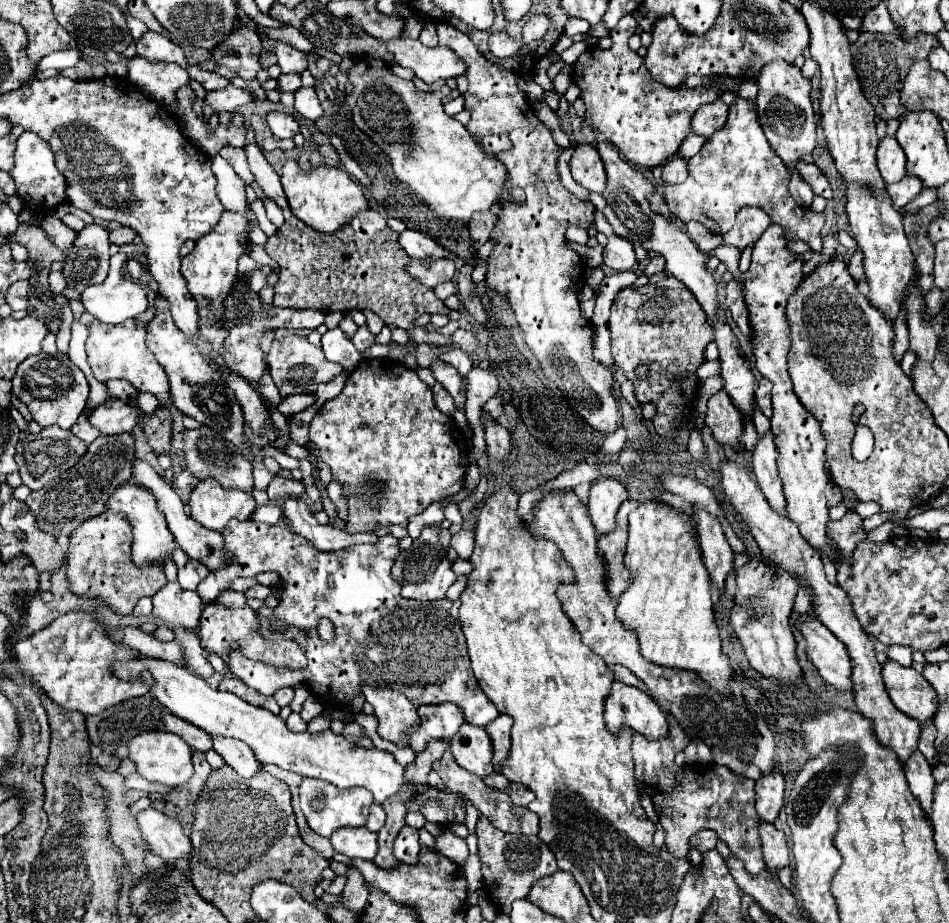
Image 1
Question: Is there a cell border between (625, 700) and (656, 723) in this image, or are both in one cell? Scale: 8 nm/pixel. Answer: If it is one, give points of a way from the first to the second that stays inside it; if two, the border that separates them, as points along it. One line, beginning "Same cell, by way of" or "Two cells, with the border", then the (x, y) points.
Same cell, by way of (641, 716), (656, 720)

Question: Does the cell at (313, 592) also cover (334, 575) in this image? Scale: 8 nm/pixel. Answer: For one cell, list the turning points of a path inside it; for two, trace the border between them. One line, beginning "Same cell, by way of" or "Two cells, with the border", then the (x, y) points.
Same cell, by way of (313, 586), (321, 588), (341, 591)

